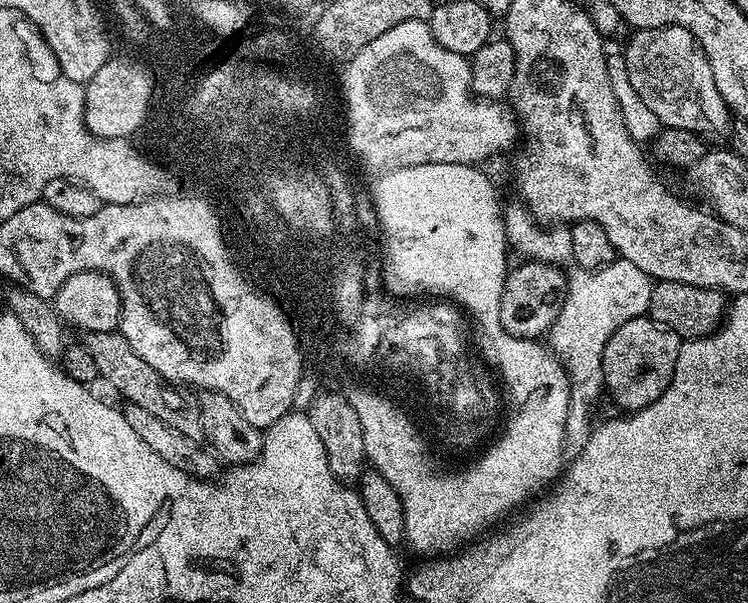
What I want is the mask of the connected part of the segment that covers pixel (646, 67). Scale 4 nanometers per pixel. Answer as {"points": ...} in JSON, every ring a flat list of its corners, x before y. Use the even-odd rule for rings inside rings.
{"points":[[682,26,642,28,631,34,622,55,634,94,654,110,663,127,690,130,690,134,705,142,723,141,730,127,728,104,718,94,710,62,694,34]]}

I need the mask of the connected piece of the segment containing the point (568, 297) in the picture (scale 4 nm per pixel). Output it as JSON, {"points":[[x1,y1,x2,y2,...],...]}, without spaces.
{"points":[[515,203,510,205,509,208,507,205,502,212,504,233,508,239,509,249,516,251,517,248,524,255,521,257,527,258,529,261,555,264,567,270,562,310,547,333,546,340,559,358,560,363,568,371,568,385,572,389,570,390,570,406,566,418,566,426,568,427,566,448,569,453,575,454,584,449,588,434,594,427,593,421,590,422,588,419,592,416,592,403,599,398,600,392,602,396,602,389,604,388,604,347,606,342,614,334,614,330,618,330,618,326,622,326,627,320,633,320,635,316,643,316,647,313,654,281,651,276,647,276,645,272,638,270,638,266,634,266,634,262,619,258,611,260,606,267,600,268,596,272,587,272,585,268,573,266,572,251,570,250,570,227,563,224,545,226,524,207,523,203]]}

